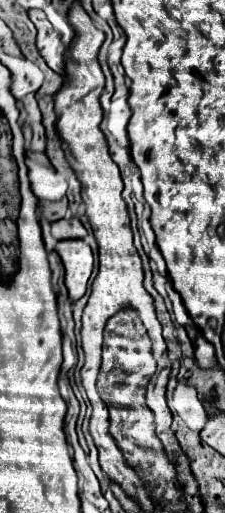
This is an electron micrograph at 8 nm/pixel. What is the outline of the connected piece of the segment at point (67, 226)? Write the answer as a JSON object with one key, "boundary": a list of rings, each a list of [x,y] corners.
{"boundary":[[[73,217],[73,219],[59,219],[51,223],[51,233],[55,239],[81,239],[85,237],[85,227],[83,223]]]}

